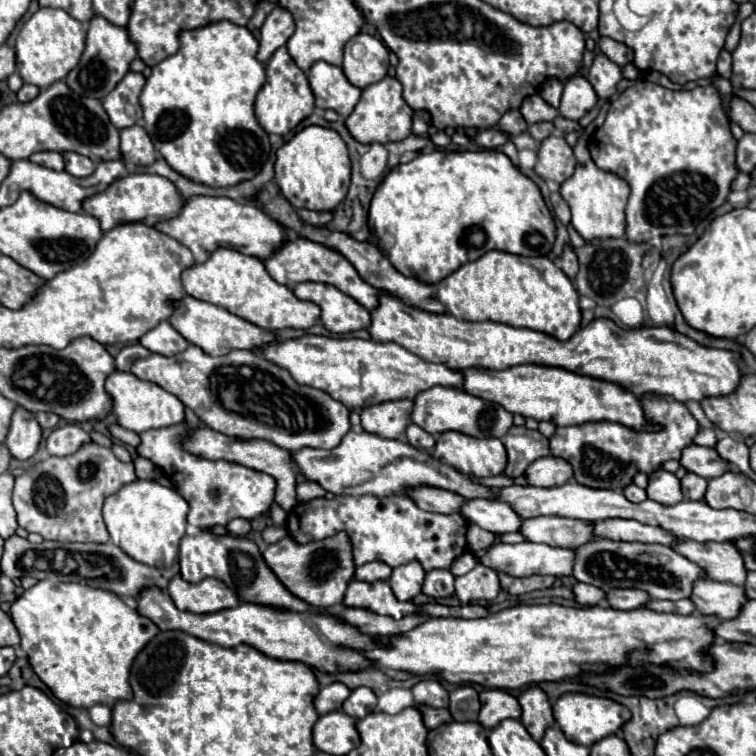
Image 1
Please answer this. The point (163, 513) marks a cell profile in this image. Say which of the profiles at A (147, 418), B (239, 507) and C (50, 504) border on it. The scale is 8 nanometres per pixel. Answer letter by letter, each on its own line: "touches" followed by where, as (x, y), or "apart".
A: apart
B: touches (188, 505)
C: touches (103, 505)

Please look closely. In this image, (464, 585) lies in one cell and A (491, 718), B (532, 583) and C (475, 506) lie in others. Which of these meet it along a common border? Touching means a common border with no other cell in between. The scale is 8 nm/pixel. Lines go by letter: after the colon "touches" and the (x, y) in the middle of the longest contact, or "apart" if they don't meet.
A: apart
B: touches (499, 581)
C: apart

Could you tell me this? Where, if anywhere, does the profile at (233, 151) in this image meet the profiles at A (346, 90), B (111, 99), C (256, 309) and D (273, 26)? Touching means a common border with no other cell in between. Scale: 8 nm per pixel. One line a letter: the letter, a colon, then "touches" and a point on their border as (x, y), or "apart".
A: apart
B: touches (138, 100)
C: apart
D: touches (256, 53)

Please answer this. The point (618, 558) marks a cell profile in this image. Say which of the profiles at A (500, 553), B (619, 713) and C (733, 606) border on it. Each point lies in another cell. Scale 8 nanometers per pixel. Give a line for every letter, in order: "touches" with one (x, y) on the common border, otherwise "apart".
A: touches (572, 562)
B: apart
C: touches (692, 587)

